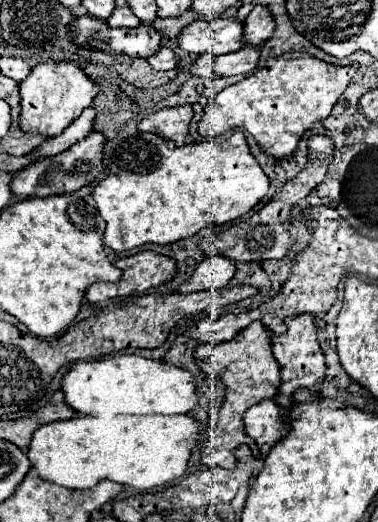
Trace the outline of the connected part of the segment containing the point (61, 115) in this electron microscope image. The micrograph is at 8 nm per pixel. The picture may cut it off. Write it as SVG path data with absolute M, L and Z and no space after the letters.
M44 61L32 67L30 75L20 81L20 127L28 133L42 133L46 137L60 135L86 107L100 87L86 75L76 61Z

